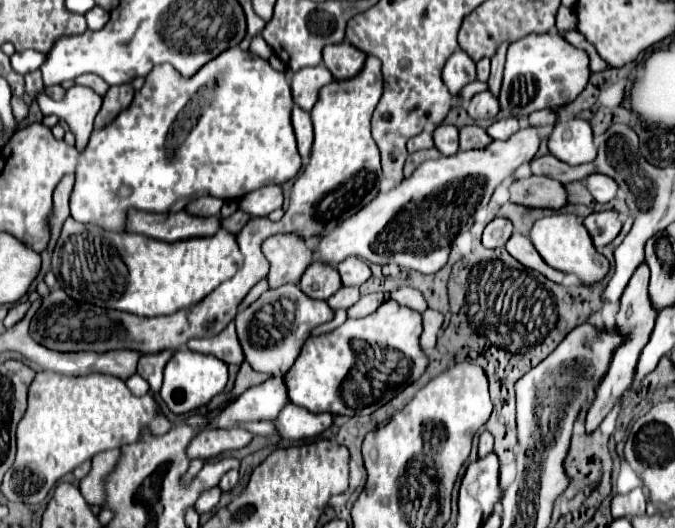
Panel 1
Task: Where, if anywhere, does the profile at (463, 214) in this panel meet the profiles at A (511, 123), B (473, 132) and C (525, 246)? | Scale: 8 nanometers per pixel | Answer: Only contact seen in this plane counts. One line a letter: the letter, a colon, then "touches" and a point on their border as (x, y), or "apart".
A: touches (508, 137)
B: touches (475, 147)
C: apart

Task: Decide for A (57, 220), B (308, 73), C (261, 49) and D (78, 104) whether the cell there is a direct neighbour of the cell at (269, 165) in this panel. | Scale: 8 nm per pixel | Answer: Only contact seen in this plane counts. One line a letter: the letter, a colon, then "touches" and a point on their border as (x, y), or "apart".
A: touches (71, 194)
B: touches (291, 90)
C: touches (258, 55)
D: touches (88, 141)

